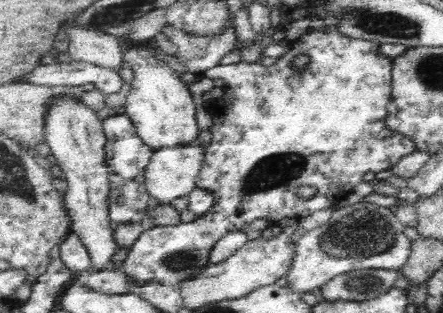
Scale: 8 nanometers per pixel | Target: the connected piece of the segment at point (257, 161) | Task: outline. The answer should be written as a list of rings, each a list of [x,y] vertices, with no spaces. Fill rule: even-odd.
[[[323,25],[322,27],[304,33],[299,40],[292,42],[290,50],[283,56],[279,57],[277,61],[270,65],[265,66],[261,62],[248,63],[246,61],[239,61],[234,64],[217,65],[215,68],[202,72],[203,77],[210,79],[221,78],[224,80],[225,87],[223,89],[224,95],[219,100],[210,101],[209,112],[212,115],[213,126],[210,128],[212,141],[209,146],[204,150],[205,156],[203,164],[199,170],[199,176],[196,180],[196,186],[210,190],[215,197],[215,204],[209,209],[207,214],[197,217],[190,223],[177,223],[175,226],[150,226],[145,227],[139,238],[135,240],[134,244],[130,247],[127,258],[123,260],[123,266],[119,269],[123,272],[134,284],[137,286],[143,285],[145,282],[157,280],[165,285],[179,285],[186,277],[191,277],[194,273],[201,271],[207,264],[213,246],[228,232],[235,230],[242,230],[245,224],[251,223],[257,218],[269,220],[272,223],[277,223],[284,218],[295,218],[297,220],[313,214],[313,212],[331,207],[335,202],[339,202],[341,198],[347,196],[348,192],[352,192],[360,182],[363,182],[363,176],[366,172],[381,172],[381,170],[389,170],[392,166],[397,164],[397,161],[412,152],[415,152],[415,147],[411,140],[406,139],[401,134],[395,134],[387,128],[385,117],[387,104],[391,100],[392,91],[392,66],[393,58],[384,56],[379,52],[381,44],[373,41],[356,40],[343,36],[341,32],[337,31],[335,25]],[[297,54],[306,54],[309,56],[310,61],[307,68],[300,71],[295,71],[291,67],[291,60]],[[307,185],[316,188],[314,196],[303,199],[297,196],[295,188]]]

